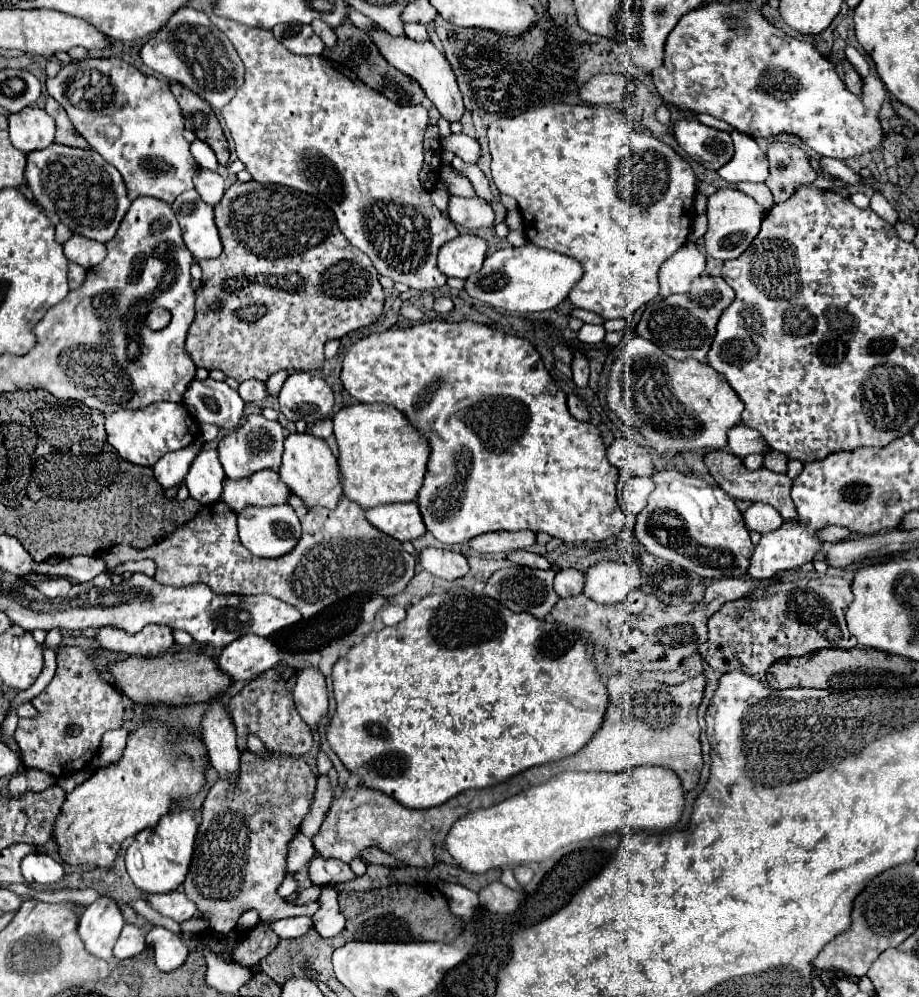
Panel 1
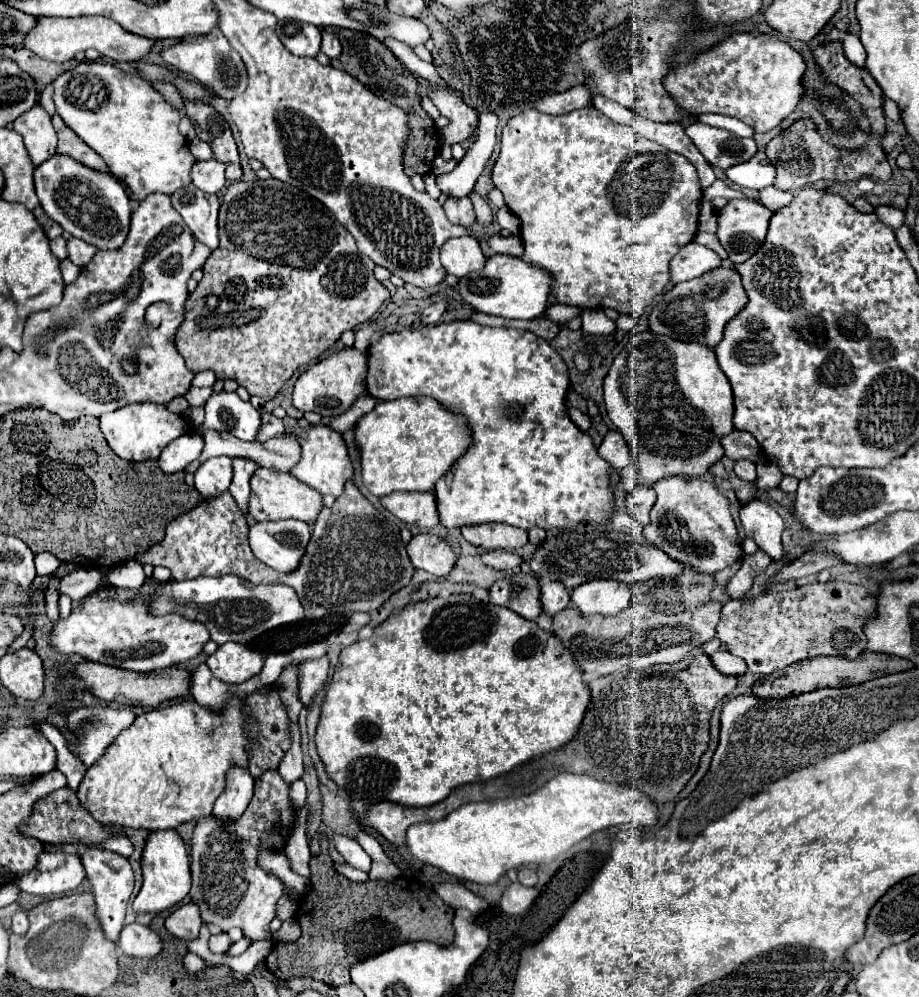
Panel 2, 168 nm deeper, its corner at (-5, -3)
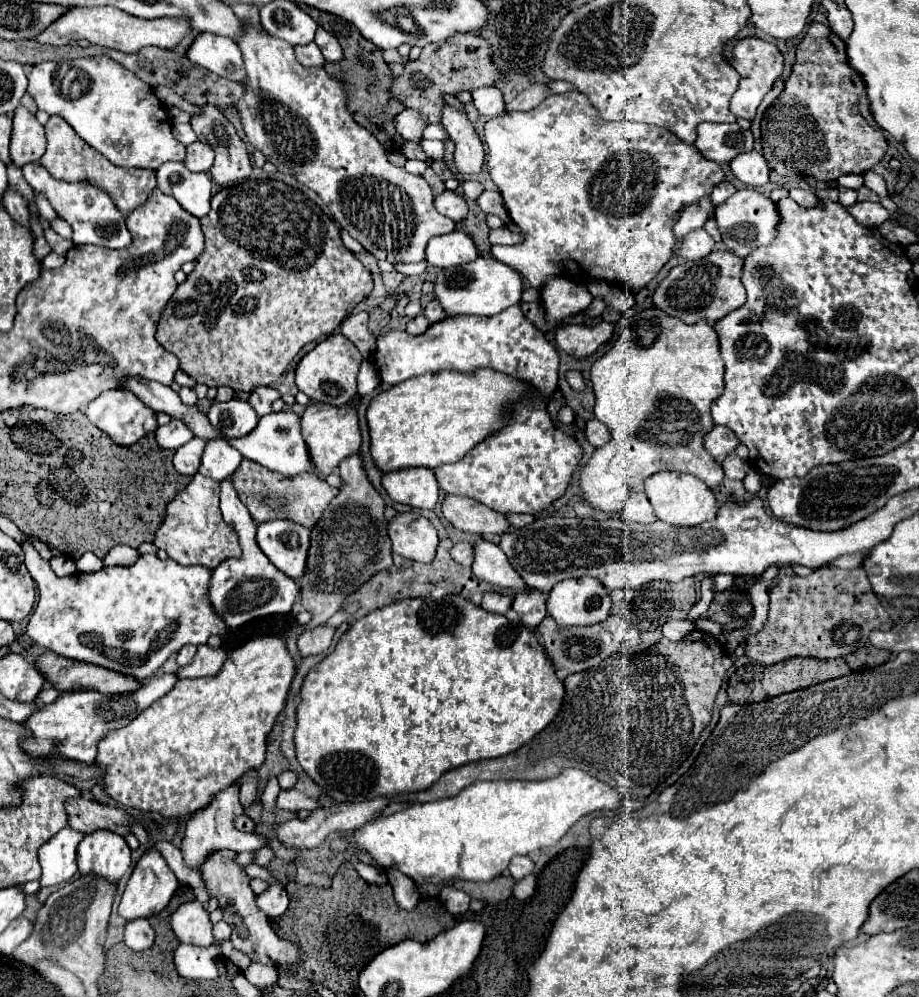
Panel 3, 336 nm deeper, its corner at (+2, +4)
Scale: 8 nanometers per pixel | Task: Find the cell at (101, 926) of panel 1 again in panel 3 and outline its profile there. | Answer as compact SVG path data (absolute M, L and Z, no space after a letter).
M95 831L79 843L77 861L81 875L97 875L117 885L131 865L131 849L121 835Z

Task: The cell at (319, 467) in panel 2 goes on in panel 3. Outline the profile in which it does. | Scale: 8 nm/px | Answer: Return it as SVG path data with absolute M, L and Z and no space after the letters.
M311 403L301 417L301 435L309 449L311 465L319 477L327 477L345 457L359 451L361 435L357 427L357 411L351 405L333 407L325 403Z

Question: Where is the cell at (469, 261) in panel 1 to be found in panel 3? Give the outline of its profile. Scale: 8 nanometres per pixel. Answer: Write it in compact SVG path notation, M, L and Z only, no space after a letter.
M451 231L447 235L433 237L427 245L427 263L435 267L453 267L477 259L473 239L463 231Z

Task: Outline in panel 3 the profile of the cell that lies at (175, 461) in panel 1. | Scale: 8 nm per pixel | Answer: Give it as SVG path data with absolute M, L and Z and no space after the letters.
M173 419L169 425L161 425L161 429L157 429L155 439L157 439L157 445L161 445L161 449L177 451L187 441L193 439L193 433L179 419Z

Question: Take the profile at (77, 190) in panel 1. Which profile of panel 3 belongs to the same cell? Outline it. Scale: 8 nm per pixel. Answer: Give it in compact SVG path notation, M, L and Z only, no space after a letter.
M27 163L21 167L25 181L31 185L35 193L41 193L47 197L51 207L57 211L57 217L67 221L73 227L73 243L75 245L101 245L107 249L123 249L131 243L131 235L125 227L125 217L117 209L117 205L111 201L109 193L105 193L101 187L91 185L89 181L79 183L67 183L67 181L55 181L55 177L41 165L41 163Z

